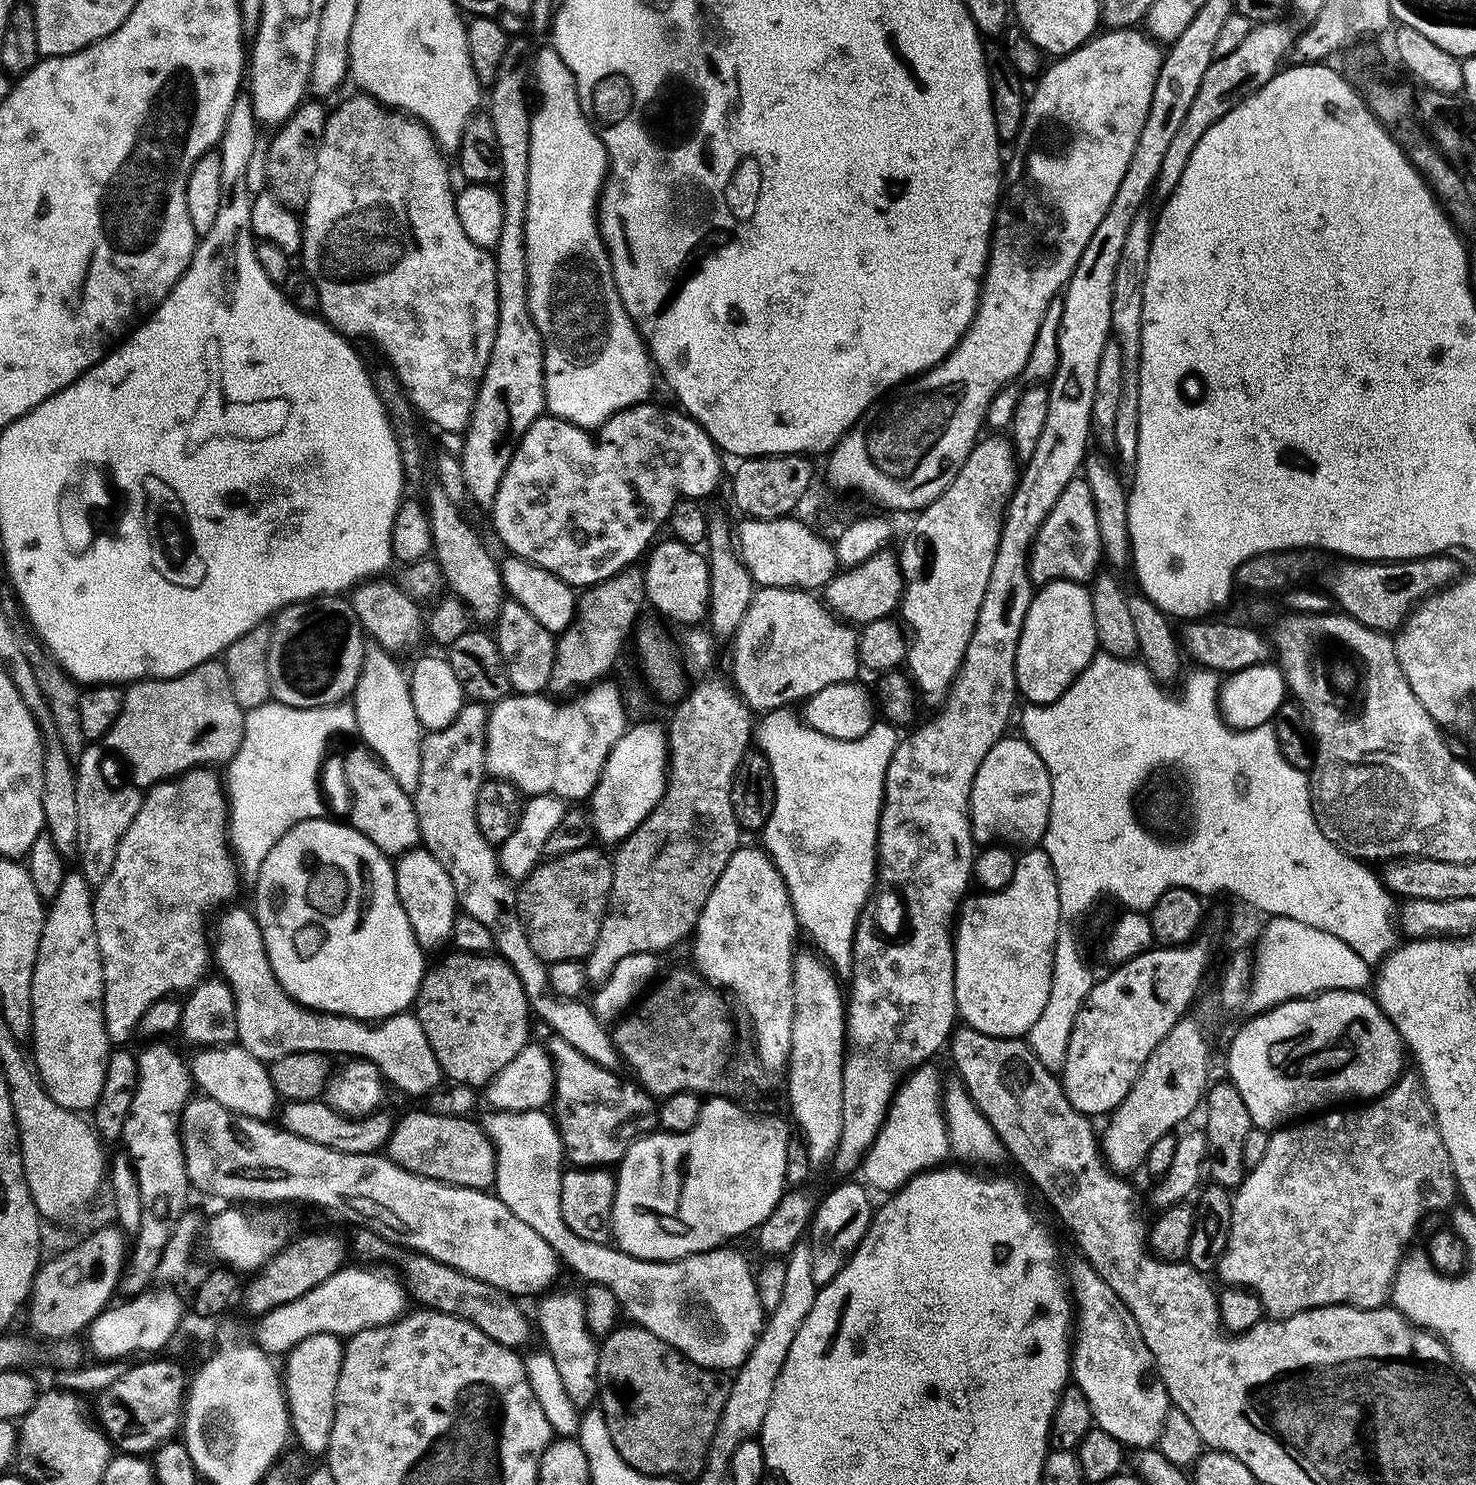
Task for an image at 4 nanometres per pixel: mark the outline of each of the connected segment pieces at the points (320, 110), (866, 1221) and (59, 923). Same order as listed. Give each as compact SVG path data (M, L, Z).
M316 98L305 99L296 108L296 113L275 129L272 141L264 152L264 176L268 179L267 191L274 193L293 210L303 209L308 200L308 177L316 158L322 134L326 130L329 109L323 108L321 101Z
M863 1183L860 1184L840 1184L825 1194L821 1204L819 1201L815 1205L810 1223L810 1243L817 1286L829 1284L843 1270L844 1263L852 1257L870 1226L874 1203L868 1197L869 1189Z
M69 871L58 894L47 905L32 979L30 1059L50 1098L54 1098L58 1106L81 1114L87 1113L87 1108L88 1111L95 1109L102 1094L110 1051L110 1041L104 1025L104 979L92 913L93 899L94 888L87 878L81 876L79 871Z

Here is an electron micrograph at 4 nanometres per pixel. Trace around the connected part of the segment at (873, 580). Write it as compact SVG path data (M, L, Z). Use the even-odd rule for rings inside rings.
M885 550L874 554L861 564L853 564L837 571L836 575L822 590L822 600L841 620L853 625L863 626L878 618L889 618L899 609L900 599L904 597L904 576L900 573L900 562L897 553Z

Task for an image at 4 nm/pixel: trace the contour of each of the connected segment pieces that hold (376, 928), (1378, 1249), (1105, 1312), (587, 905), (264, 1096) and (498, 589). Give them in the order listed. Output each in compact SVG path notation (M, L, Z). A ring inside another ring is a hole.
M328 819L303 820L290 830L286 830L286 834L282 834L282 838L278 838L278 842L274 842L270 854L266 854L266 858L262 858L262 866L254 878L254 884L256 884L254 915L262 930L270 966L274 970L282 990L286 990L286 994L294 997L299 1004L305 1004L306 1007L312 1008L316 1012L333 1012L369 1022L382 1020L385 1016L399 1016L405 1010L413 1007L426 971L426 963L424 964L426 952L415 940L410 921L406 916L406 911L403 910L402 902L399 901L398 891L395 890L393 861L380 852L378 846L374 846L374 842L370 842L370 838L366 838L357 828L352 827L351 823L339 824L336 820ZM324 908L340 908L340 917L336 920L337 926L340 927L340 940L327 940L324 937L324 927L328 924L327 918L324 917Z
M1401 1075L1389 1092L1383 1092L1376 1099L1369 1100L1360 1106L1364 1108L1348 1106L1345 1107L1348 1108L1345 1112L1328 1110L1315 1118L1308 1118L1303 1122L1275 1129L1268 1137L1266 1154L1263 1155L1262 1162L1254 1166L1245 1175L1239 1188L1235 1189L1232 1198L1230 1238L1226 1242L1226 1250L1220 1259L1218 1276L1224 1279L1225 1285L1250 1288L1256 1292L1265 1313L1271 1319L1285 1320L1299 1312L1331 1304L1353 1304L1355 1308L1385 1307L1392 1294L1392 1279L1396 1276L1396 1269L1400 1267L1401 1259L1409 1247L1407 1244L1411 1242L1412 1235L1415 1234L1416 1227L1420 1224L1420 1219L1427 1212L1436 1212L1439 1208L1449 1207L1448 1209L1451 1209L1457 1203L1455 1202L1458 1200L1456 1175L1452 1169L1450 1154L1442 1142L1442 1134L1436 1125L1436 1115L1428 1104L1428 1095L1424 1093L1424 1085L1420 1083L1419 1075L1408 1075Z
M1076 1258L1069 1268L1067 1265L1066 1279L1074 1293L1070 1376L1082 1394L1086 1394L1086 1402L1090 1402L1095 1427L1114 1434L1129 1449L1153 1447L1160 1439L1170 1401L1168 1391L1154 1371L1152 1355L1142 1338L1142 1330L1138 1330L1138 1322L1134 1322L1122 1298L1106 1286L1087 1260Z
M596 846L579 848L537 864L516 888L516 909L534 954L547 965L587 958L590 950L594 950L598 930L602 930L604 915L608 912L611 885L609 853L599 852Z
M239 1043L223 1046L204 1046L196 1057L191 1057L190 1067L195 1087L210 1100L217 1100L226 1110L249 1116L255 1120L273 1119L278 1108L278 1097L270 1082L268 1064L254 1058Z
M440 483L430 484L426 511L432 531L432 552L435 561L441 566L445 585L450 589L451 595L457 596L463 604L468 605L468 609L472 611L473 621L495 621L506 599L497 557L492 557L492 552L484 545L483 538L472 529L471 522L460 513L463 512L461 505L446 498L446 490L442 490Z

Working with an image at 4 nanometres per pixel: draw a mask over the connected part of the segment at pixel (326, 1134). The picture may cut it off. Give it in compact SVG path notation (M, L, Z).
M323 1099L290 1100L279 1109L278 1124L290 1134L298 1134L298 1138L318 1142L318 1146L330 1146L330 1150L342 1150L346 1154L366 1154L380 1152L387 1145L394 1120L385 1112L379 1110L372 1115L357 1118L336 1112Z

